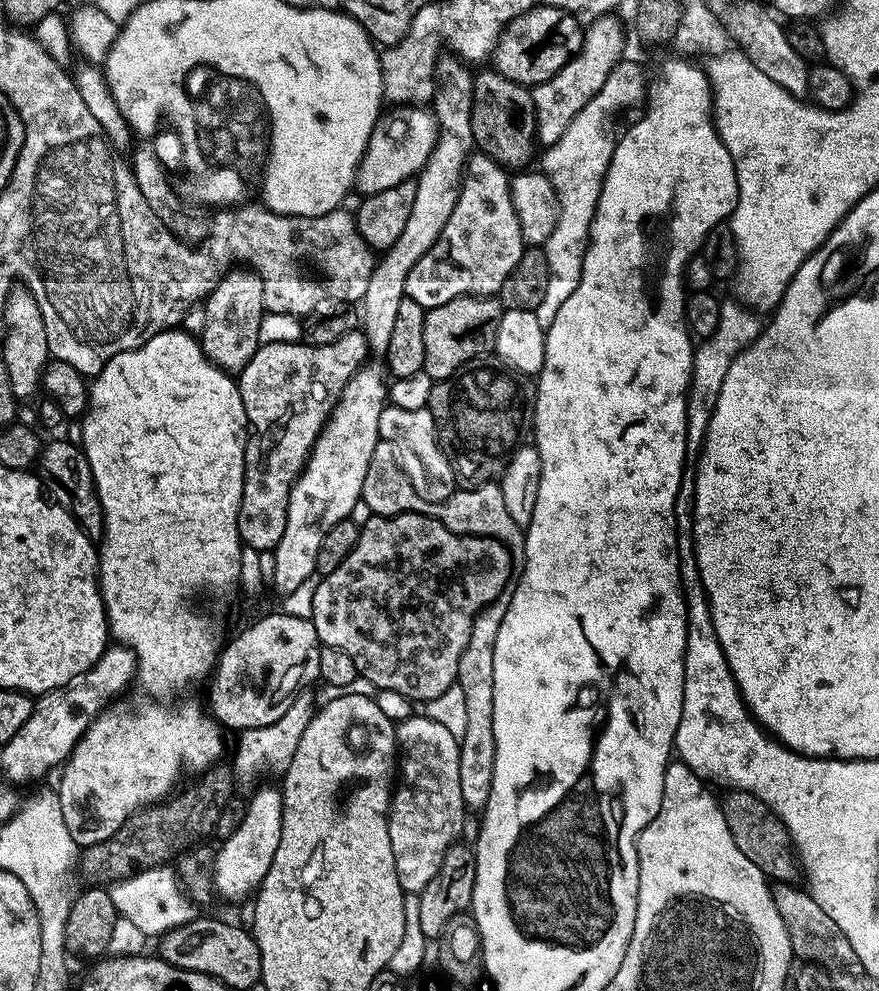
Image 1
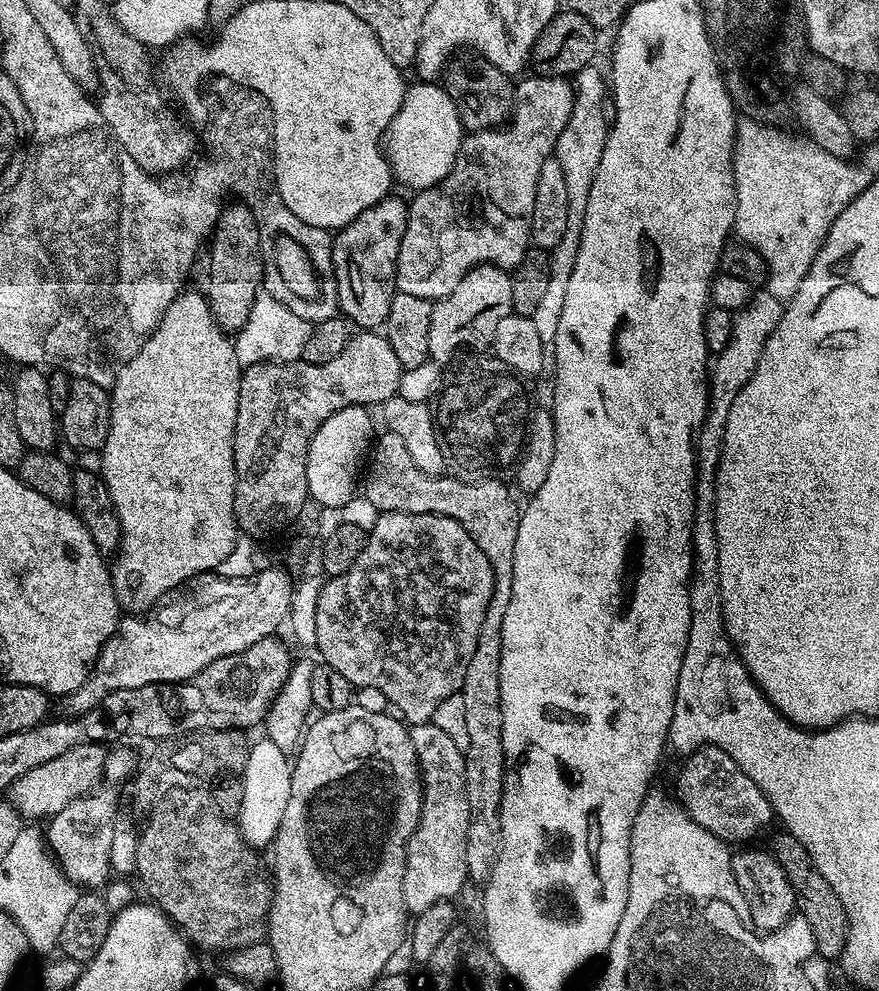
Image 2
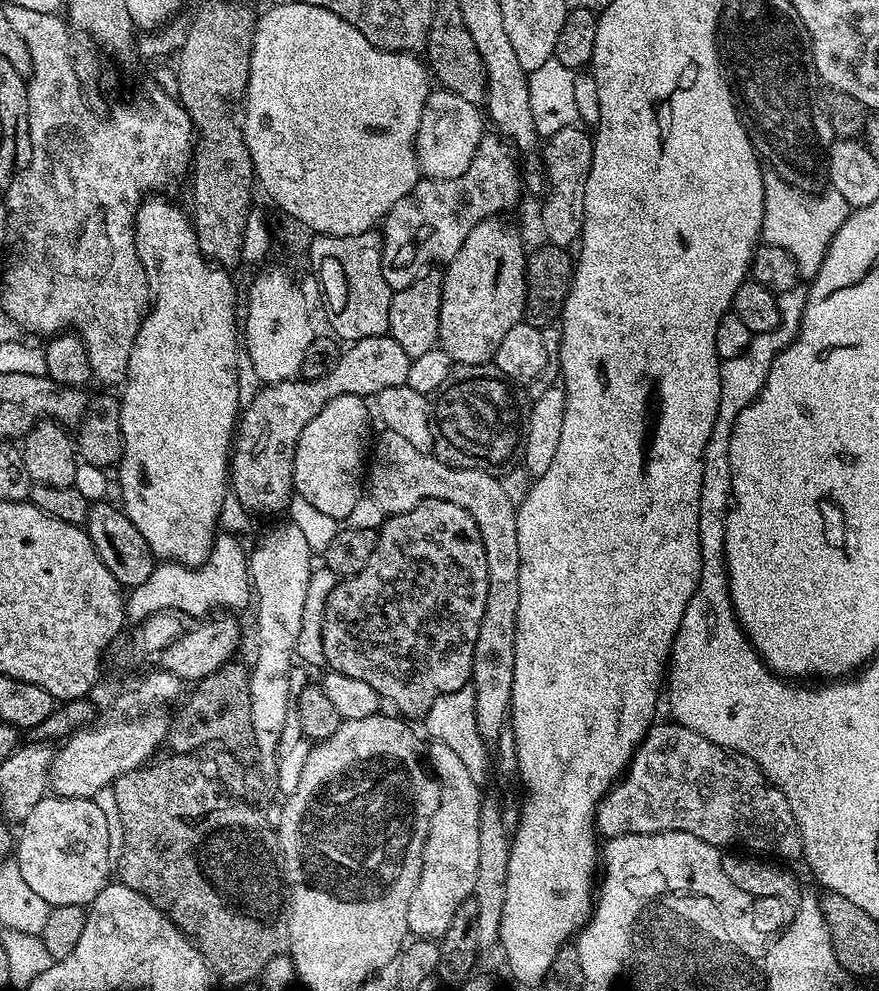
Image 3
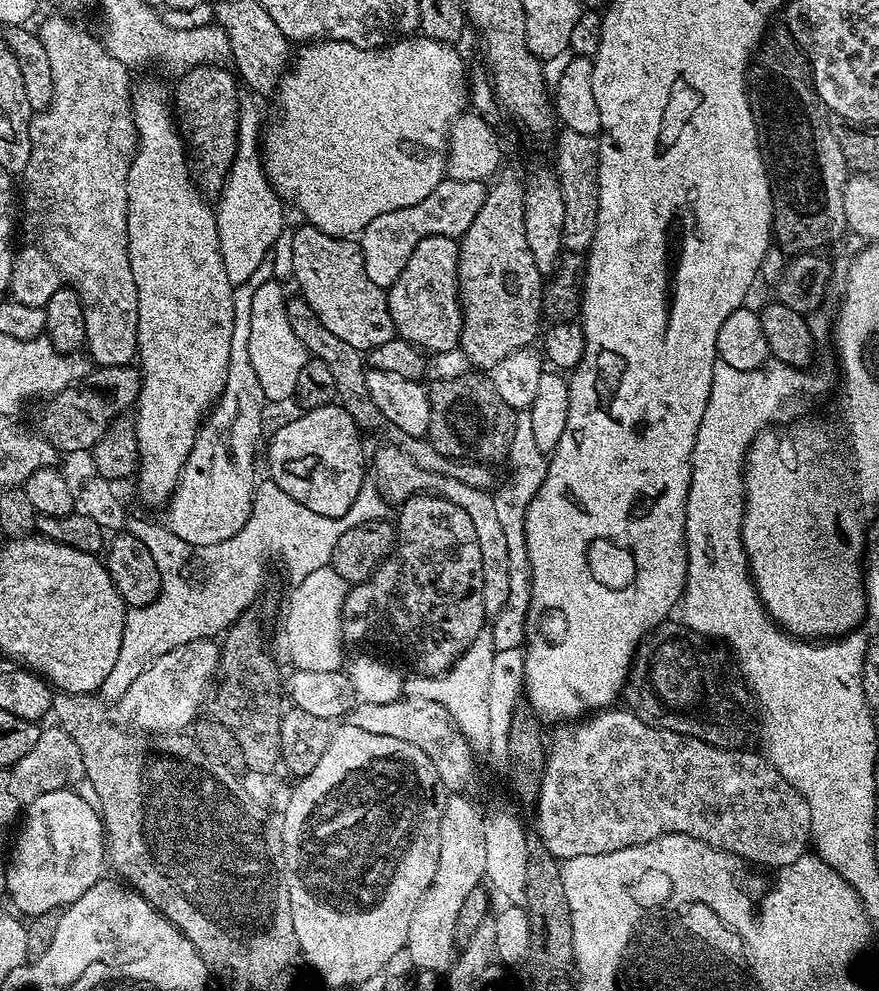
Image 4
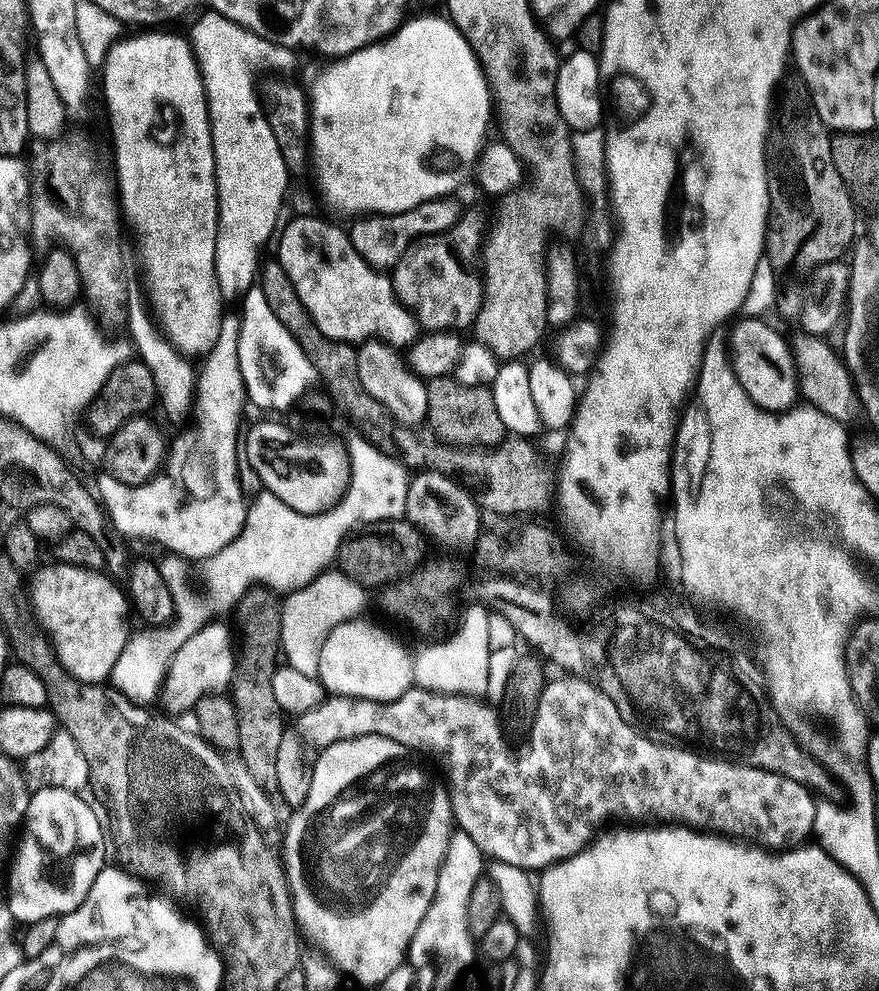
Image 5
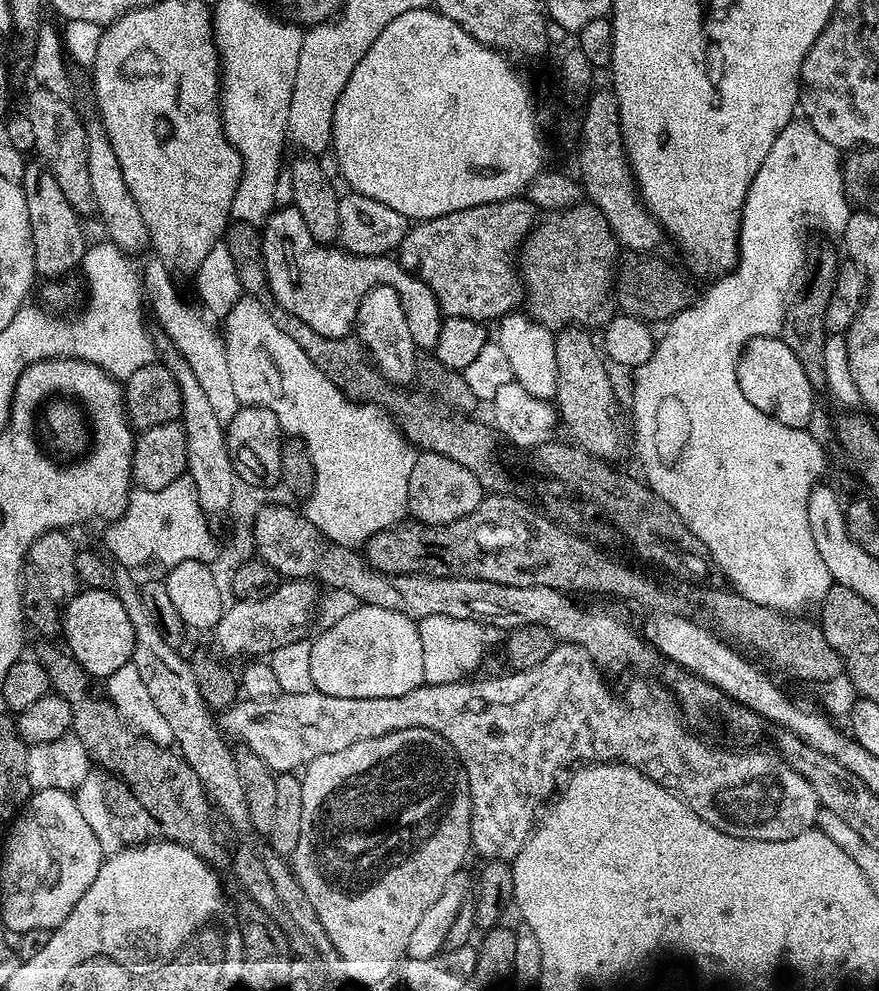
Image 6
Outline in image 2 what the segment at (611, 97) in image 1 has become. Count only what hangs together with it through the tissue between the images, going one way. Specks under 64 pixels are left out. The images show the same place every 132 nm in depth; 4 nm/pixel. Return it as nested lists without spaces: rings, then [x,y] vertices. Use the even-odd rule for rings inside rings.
[[[596,66],[583,68],[574,76],[574,106],[570,120],[562,130],[556,143],[554,159],[560,163],[566,174],[566,202],[568,217],[566,218],[566,234],[562,234],[562,242],[551,249],[550,282],[546,286],[546,295],[538,301],[532,321],[537,328],[538,339],[542,343],[543,377],[553,377],[557,370],[556,342],[558,321],[562,314],[562,302],[566,302],[566,286],[570,282],[570,274],[574,270],[574,258],[578,258],[578,246],[582,234],[582,222],[586,214],[586,198],[590,198],[590,186],[594,182],[594,174],[598,170],[598,162],[602,162],[602,150],[606,146],[606,138],[610,127],[609,117],[604,116],[606,100],[606,76],[596,69]],[[604,100],[604,104],[603,104]]]

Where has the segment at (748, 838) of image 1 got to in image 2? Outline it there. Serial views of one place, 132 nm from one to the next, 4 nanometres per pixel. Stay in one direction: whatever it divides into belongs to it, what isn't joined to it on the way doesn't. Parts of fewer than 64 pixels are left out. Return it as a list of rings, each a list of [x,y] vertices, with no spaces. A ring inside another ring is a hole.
[[[781,834],[770,846],[770,853],[789,879],[790,886],[796,894],[796,905],[805,916],[805,922],[810,924],[810,930],[816,939],[817,953],[829,962],[835,961],[844,951],[844,943],[848,940],[848,919],[838,894],[834,894],[834,886],[830,886],[826,878],[822,878],[806,846],[802,846],[802,842],[798,842],[792,836]]]

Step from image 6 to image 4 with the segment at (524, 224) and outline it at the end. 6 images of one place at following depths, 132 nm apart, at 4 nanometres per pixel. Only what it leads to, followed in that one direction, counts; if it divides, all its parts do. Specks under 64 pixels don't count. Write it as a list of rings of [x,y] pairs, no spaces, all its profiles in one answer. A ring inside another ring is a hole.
[[[451,236],[422,238],[422,242],[414,246],[414,254],[410,254],[402,274],[398,274],[398,282],[386,290],[396,336],[425,354],[460,346],[464,315],[460,309],[459,253],[460,245]]]

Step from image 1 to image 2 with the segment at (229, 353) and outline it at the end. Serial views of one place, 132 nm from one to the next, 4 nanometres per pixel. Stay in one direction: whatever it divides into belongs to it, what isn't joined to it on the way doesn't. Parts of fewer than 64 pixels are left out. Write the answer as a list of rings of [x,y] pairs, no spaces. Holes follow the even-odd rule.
[[[241,202],[225,203],[217,219],[216,226],[211,231],[208,248],[208,288],[206,295],[213,318],[218,326],[229,334],[236,334],[250,317],[252,304],[258,293],[258,285],[264,278],[264,253],[260,250],[260,226],[256,224],[254,214],[247,205]]]

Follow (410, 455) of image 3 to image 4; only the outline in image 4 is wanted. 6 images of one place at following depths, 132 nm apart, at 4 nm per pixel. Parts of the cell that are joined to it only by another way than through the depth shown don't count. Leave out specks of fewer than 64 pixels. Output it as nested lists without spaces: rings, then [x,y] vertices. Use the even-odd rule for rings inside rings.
[[[385,443],[384,448],[376,452],[376,457],[371,457],[370,464],[376,467],[374,483],[379,488],[384,499],[389,505],[399,506],[411,496],[431,494],[440,496],[444,500],[454,502],[466,514],[470,514],[470,522],[474,522],[474,530],[478,534],[478,542],[482,550],[482,602],[484,611],[489,617],[494,618],[506,605],[506,598],[509,597],[509,555],[506,548],[505,535],[502,532],[502,525],[498,522],[497,511],[494,510],[494,496],[491,491],[474,486],[466,486],[466,482],[458,482],[458,478],[450,478],[442,474],[434,474],[430,470],[422,470],[414,458],[410,458],[390,443]]]

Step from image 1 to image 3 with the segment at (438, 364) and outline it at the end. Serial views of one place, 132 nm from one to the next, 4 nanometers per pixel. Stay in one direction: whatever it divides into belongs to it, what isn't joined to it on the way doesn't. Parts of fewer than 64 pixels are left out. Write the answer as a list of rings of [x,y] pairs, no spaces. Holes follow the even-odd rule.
[[[504,218],[483,220],[470,230],[466,242],[452,260],[447,261],[443,269],[442,310],[440,311],[440,339],[438,347],[450,354],[453,365],[488,364],[498,350],[506,333],[514,330],[516,324],[525,319],[526,306],[526,248],[520,232]]]

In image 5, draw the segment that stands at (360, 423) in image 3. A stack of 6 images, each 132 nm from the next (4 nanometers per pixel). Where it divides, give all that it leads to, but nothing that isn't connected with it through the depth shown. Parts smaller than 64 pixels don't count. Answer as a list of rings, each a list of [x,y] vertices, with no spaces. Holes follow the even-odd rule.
[[[260,420],[249,428],[247,425],[242,436],[242,456],[260,479],[259,487],[302,514],[325,512],[344,495],[348,488],[348,453],[328,436],[295,436],[286,425],[272,420]]]

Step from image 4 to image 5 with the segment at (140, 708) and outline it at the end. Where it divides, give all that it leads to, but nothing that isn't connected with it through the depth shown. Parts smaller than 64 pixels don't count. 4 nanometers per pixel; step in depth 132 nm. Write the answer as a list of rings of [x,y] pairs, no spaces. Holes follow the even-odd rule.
[[[224,622],[207,624],[190,634],[190,638],[178,646],[168,661],[168,667],[163,673],[164,685],[158,688],[158,704],[165,708],[165,713],[176,714],[172,712],[195,709],[202,697],[223,693],[231,685],[238,663],[238,648],[232,645],[233,629],[220,623]]]

